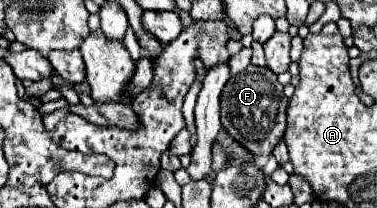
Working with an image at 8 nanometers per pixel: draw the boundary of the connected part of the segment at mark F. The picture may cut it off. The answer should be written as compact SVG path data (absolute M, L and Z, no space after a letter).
M249 65L245 71L233 75L221 93L221 123L223 129L241 141L255 155L271 155L273 147L283 139L289 99L283 95L283 85L271 69Z

